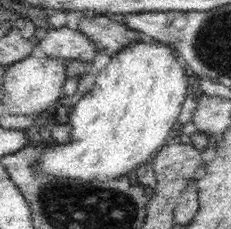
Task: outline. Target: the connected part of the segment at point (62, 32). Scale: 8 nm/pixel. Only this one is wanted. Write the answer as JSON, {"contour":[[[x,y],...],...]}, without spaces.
{"contour":[[[50,26],[47,33],[36,43],[37,51],[41,54],[53,55],[60,58],[93,58],[97,53],[94,43],[78,29]]]}

